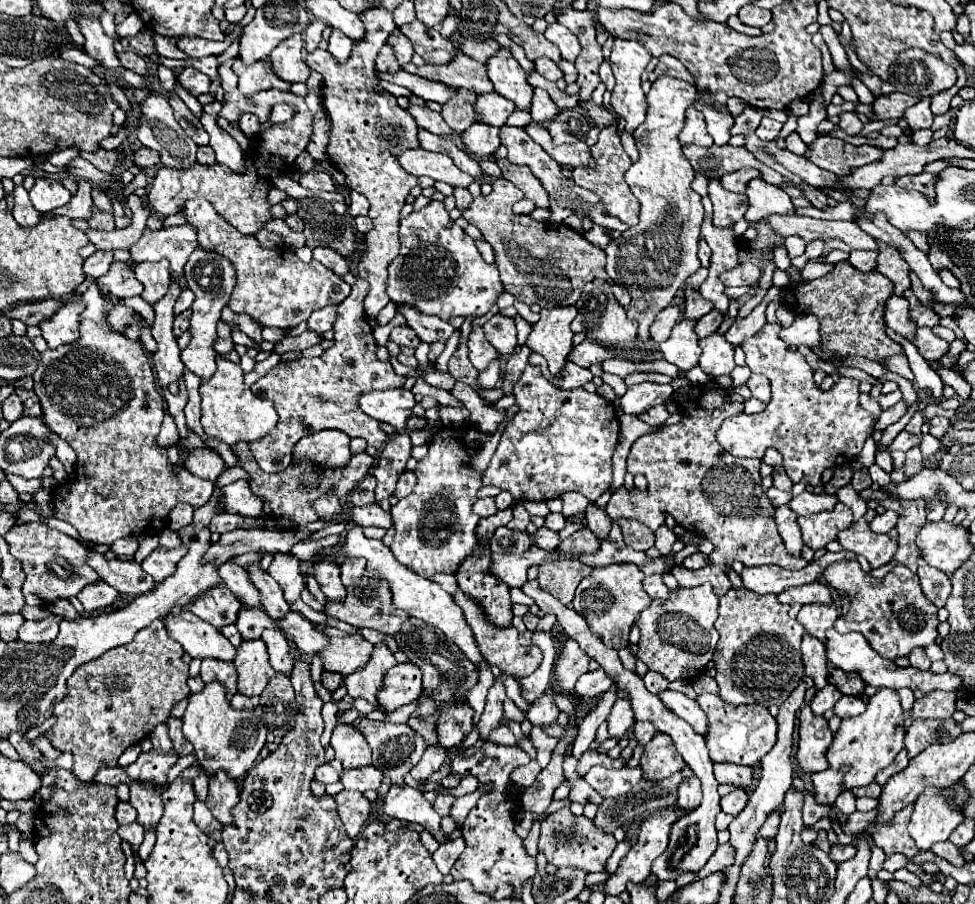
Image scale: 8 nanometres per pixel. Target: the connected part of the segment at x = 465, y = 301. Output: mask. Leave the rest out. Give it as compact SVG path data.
M430 201L420 211L412 211L406 219L400 221L400 255L388 267L388 287L386 293L394 303L414 305L424 315L436 315L444 321L462 315L462 317L482 317L490 313L496 305L500 293L504 293L504 285L500 281L498 265L490 265L482 259L480 251L472 237L468 237L462 227L458 227L442 201Z

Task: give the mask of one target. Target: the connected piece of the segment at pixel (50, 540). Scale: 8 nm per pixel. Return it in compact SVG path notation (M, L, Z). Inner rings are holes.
M44 523L14 525L14 529L10 529L10 533L4 539L10 545L10 553L18 561L22 561L26 573L26 581L22 587L26 605L52 605L56 599L76 597L84 587L102 581L100 575L88 565L90 549L78 543L74 537L54 531Z

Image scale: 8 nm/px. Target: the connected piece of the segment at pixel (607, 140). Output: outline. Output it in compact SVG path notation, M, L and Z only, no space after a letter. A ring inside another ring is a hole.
M610 125L610 127L604 127L600 131L600 137L598 137L598 143L590 147L592 153L594 153L594 159L596 159L596 167L594 169L574 169L574 183L596 193L604 205L604 213L606 215L612 215L612 217L618 217L620 221L624 221L626 225L636 225L638 223L638 211L640 211L640 201L632 195L630 187L626 185L624 181L624 173L626 169L632 165L630 163L630 157L626 155L626 151L622 149L622 143L620 143L620 137L616 133L616 125Z

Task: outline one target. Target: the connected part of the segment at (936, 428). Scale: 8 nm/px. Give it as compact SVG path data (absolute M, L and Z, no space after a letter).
M936 415L936 417L930 419L930 433L932 433L934 437L940 439L948 429L950 429L950 419L948 419L948 417Z

